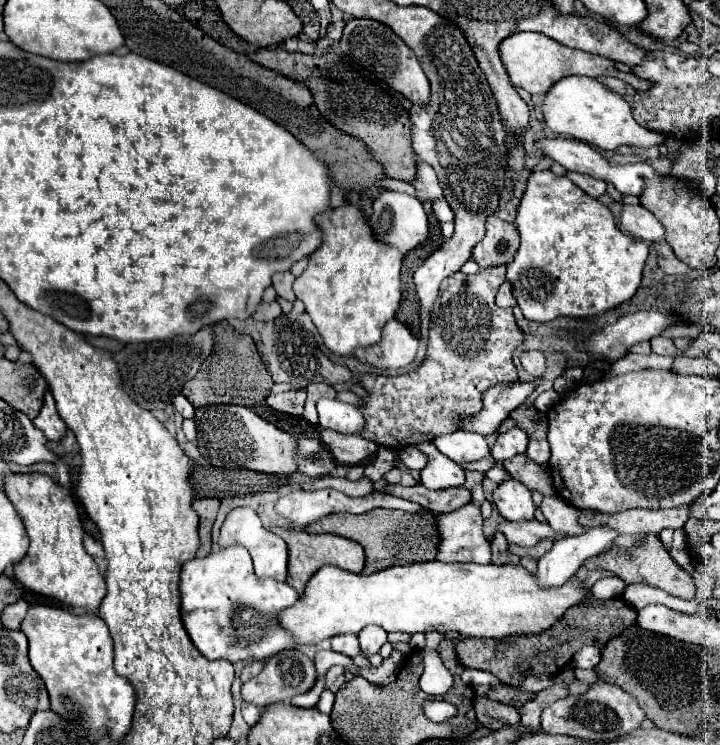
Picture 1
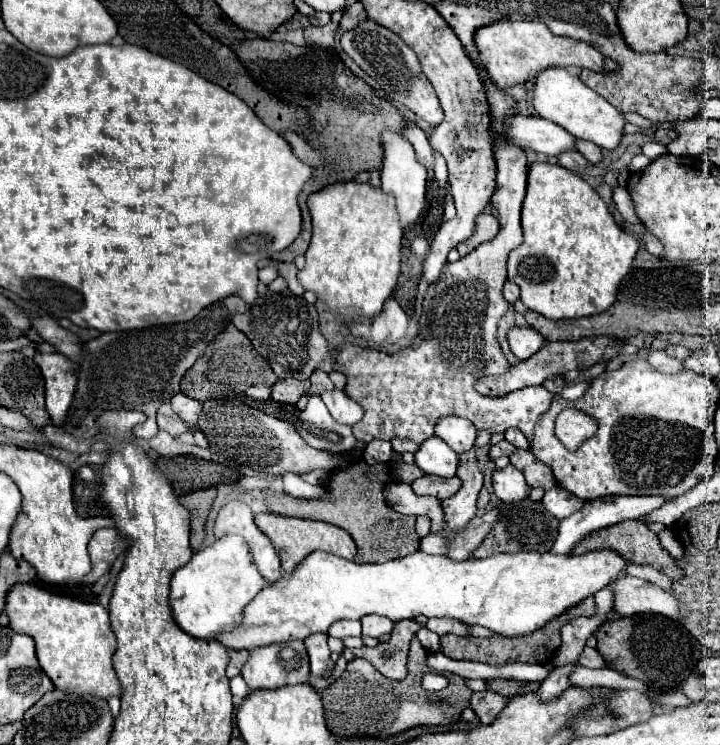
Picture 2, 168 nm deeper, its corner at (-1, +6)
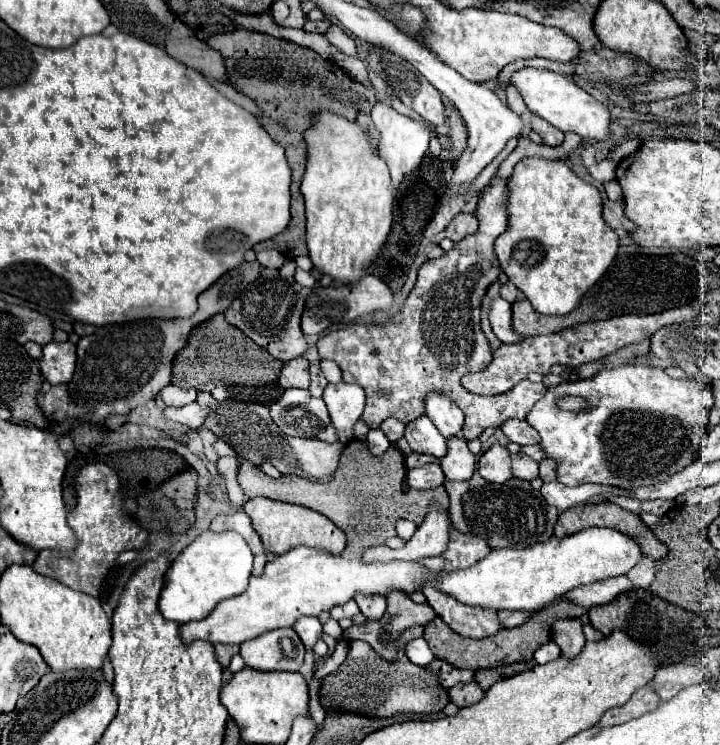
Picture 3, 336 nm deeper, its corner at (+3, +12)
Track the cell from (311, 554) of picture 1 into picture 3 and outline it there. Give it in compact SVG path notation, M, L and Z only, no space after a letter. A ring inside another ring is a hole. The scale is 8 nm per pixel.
M251 498L243 504L243 510L251 518L255 532L261 536L265 550L271 554L285 554L295 546L315 546L331 554L341 554L347 544L345 534L327 516L303 506L275 502L269 498Z

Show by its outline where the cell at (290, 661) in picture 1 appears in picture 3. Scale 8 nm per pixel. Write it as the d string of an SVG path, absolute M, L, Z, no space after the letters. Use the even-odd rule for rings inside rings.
M293 628L271 630L241 644L247 668L261 672L297 672L303 664L305 648Z

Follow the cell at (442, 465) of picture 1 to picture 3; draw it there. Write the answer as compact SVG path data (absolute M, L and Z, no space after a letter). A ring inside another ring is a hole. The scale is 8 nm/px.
M427 416L413 420L405 428L405 440L417 454L431 454L441 460L447 454L447 440L439 434Z

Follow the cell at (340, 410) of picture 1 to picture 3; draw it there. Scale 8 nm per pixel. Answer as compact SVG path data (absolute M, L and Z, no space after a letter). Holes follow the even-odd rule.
M327 384L323 400L329 408L331 420L339 430L339 440L347 444L353 438L353 424L361 418L365 408L365 392L359 384Z

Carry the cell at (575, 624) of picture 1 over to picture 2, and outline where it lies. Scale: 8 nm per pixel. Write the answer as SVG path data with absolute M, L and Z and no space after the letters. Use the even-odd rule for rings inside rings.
M593 596L585 598L583 602L579 602L579 606L573 606L571 610L563 612L559 618L553 618L551 622L547 622L547 626L543 626L543 630L535 630L531 634L523 634L519 638L503 638L503 636L493 636L493 638L463 638L463 636L455 636L455 634L445 634L441 636L441 652L447 654L449 658L455 660L471 660L471 662L483 662L489 666L505 666L511 662L523 662L523 664L549 664L551 656L557 652L561 638L559 638L559 630L563 624L571 622L573 618L579 616L593 616L595 614L595 602Z

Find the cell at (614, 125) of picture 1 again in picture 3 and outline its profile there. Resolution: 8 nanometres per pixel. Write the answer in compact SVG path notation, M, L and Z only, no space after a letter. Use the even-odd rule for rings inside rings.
M521 68L513 74L511 80L521 92L527 108L533 114L545 118L549 124L553 124L561 132L575 132L585 140L603 140L603 142L611 140L611 134L613 134L609 128L611 114L607 106L597 102L591 94L587 94L579 86L575 86L565 74L545 70L545 68Z

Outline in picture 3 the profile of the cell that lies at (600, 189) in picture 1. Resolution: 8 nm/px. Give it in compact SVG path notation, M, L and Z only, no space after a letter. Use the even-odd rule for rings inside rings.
M533 116L533 118L531 118L531 126L533 126L533 130L543 138L543 142L545 142L547 146L551 146L551 148L561 146L561 142L563 142L563 132L561 132L561 130L557 130L555 126L551 126L549 122L545 122L545 120L539 118L539 116Z

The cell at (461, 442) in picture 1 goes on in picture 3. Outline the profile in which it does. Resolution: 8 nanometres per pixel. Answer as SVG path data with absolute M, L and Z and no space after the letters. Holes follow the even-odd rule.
M439 394L427 396L425 414L431 418L431 422L445 438L457 436L457 432L461 432L463 428L463 412L447 396L439 396Z

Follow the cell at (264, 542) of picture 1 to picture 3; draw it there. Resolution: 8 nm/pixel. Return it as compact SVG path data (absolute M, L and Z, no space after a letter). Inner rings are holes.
M237 510L237 512L231 512L231 514L217 514L213 518L213 522L211 522L211 530L219 532L219 530L225 530L225 528L239 532L247 540L247 544L249 544L249 548L251 548L251 552L255 556L253 576L261 576L263 568L267 564L267 554L265 554L265 548L261 544L259 534L251 526L251 518L243 510Z

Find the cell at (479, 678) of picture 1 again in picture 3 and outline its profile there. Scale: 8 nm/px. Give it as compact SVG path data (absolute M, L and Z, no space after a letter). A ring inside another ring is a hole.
M423 638L411 640L411 642L407 644L405 652L407 652L407 656L409 656L415 664L419 664L419 666L427 666L427 664L431 664L433 660L437 660L437 656L431 652L429 644L427 644Z

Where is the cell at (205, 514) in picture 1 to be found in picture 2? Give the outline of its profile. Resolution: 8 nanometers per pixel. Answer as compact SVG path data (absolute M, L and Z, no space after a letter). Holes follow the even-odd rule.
M215 488L207 490L195 490L179 498L179 502L189 510L191 514L191 548L199 550L205 534L205 520L207 512L215 500Z

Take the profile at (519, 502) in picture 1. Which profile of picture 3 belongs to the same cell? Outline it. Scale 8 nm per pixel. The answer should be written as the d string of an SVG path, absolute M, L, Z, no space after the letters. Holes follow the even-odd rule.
M493 446L491 450L487 450L481 460L479 460L479 474L493 484L503 484L507 480L513 478L511 472L511 458L509 452L505 450L505 446Z

